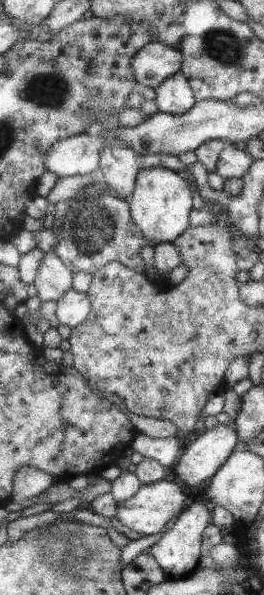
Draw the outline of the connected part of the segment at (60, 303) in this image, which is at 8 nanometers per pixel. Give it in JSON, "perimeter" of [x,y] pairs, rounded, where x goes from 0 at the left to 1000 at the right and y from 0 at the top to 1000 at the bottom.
{"perimeter":[[[265,484],[216,504],[208,533],[223,545],[250,545],[277,553],[330,538],[345,514],[348,508],[330,492]]]}

